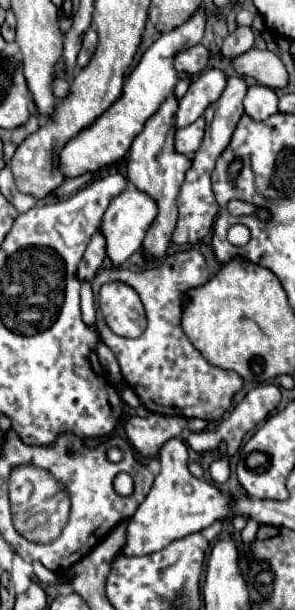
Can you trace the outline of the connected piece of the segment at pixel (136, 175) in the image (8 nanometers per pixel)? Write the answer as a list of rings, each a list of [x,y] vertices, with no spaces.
[[[167,97],[167,101],[161,105],[161,109],[145,123],[145,129],[135,137],[135,141],[129,149],[127,179],[139,191],[145,191],[147,195],[151,195],[159,205],[159,213],[143,241],[145,255],[151,255],[151,257],[161,257],[167,251],[173,227],[177,225],[177,205],[175,205],[177,191],[179,191],[179,187],[185,179],[185,171],[189,169],[189,163],[191,163],[191,159],[187,155],[177,153],[173,147],[173,139],[177,133],[175,111],[177,111],[177,97]]]

